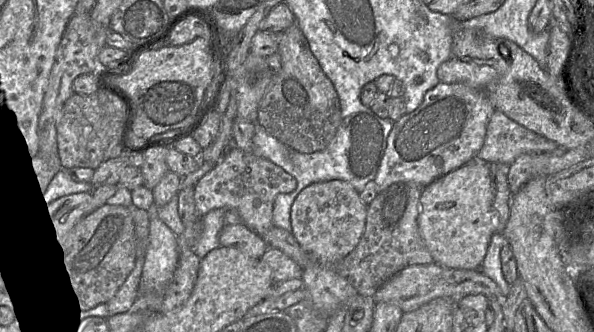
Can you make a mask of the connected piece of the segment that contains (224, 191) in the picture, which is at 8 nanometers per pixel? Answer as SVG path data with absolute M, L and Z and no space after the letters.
M237 147L230 149L194 187L196 207L201 215L213 209L235 210L243 224L261 236L275 224L273 206L276 196L296 188L296 180L273 162L245 152Z

